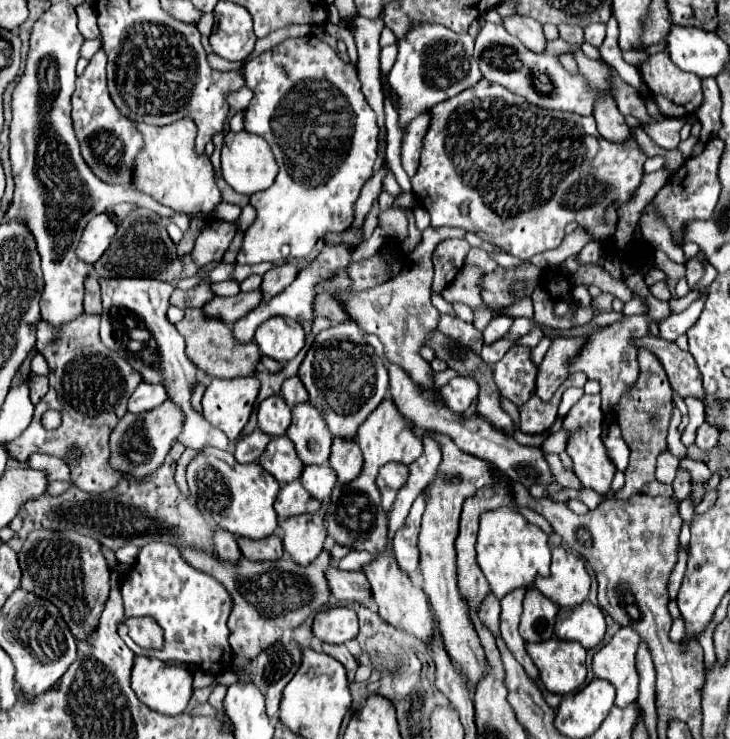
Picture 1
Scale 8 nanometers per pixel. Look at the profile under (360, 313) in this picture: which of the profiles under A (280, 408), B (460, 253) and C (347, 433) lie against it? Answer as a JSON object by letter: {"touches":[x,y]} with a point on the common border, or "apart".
{"A":"apart","B":{"touches":[432,258]},"C":{"touches":[356,325]}}

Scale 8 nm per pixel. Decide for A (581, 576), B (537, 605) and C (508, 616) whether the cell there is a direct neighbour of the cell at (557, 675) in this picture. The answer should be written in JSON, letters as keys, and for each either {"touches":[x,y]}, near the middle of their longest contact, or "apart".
{"A":"apart","B":{"touches":[539,641]},"C":{"touches":[532,660]}}

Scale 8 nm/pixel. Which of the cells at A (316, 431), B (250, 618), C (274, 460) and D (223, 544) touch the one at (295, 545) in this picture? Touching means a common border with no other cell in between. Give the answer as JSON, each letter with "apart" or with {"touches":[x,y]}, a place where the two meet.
{"A":"apart","B":{"touches":[300,564]},"C":"apart","D":"apart"}

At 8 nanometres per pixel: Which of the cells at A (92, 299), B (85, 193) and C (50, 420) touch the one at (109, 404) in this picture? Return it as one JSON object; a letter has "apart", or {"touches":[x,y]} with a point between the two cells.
{"A":{"touches":[91,313]},"B":{"touches":[62,326]},"C":{"touches":[58,426]}}

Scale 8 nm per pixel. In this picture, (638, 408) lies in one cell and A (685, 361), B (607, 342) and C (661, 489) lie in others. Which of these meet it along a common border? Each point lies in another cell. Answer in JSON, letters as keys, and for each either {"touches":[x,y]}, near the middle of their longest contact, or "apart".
{"A":{"touches":[661,364]},"B":{"touches":[633,385]},"C":{"touches":[646,484]}}

